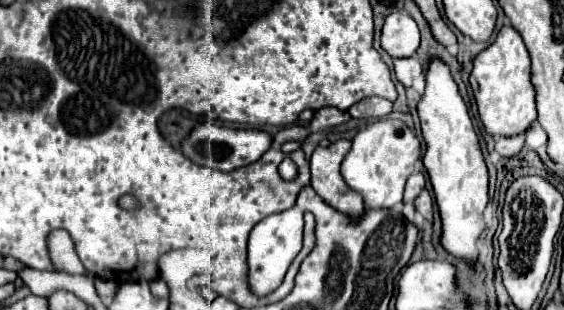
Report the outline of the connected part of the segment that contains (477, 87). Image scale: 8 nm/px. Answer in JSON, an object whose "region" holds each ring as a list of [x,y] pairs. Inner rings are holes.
{"region":[[[504,25],[496,41],[474,59],[470,87],[478,105],[480,121],[490,137],[514,137],[536,121],[534,89],[530,83],[530,55],[516,29]]]}

